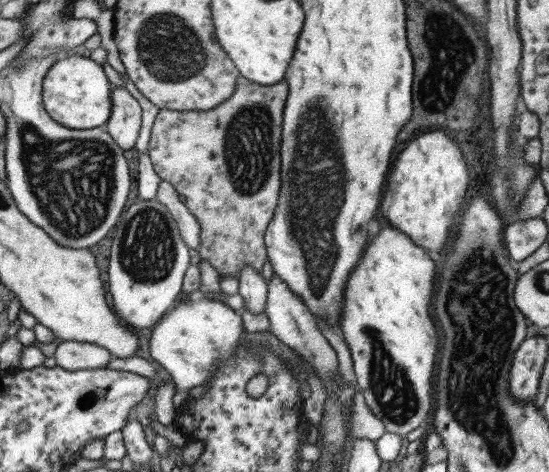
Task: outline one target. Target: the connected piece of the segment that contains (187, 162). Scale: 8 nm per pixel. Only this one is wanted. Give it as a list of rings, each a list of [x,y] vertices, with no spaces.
[[[238,75],[234,93],[232,93],[226,101],[218,103],[218,106],[214,107],[214,109],[190,112],[163,109],[157,112],[153,121],[148,145],[146,147],[146,153],[151,161],[152,169],[156,171],[161,181],[168,183],[170,187],[175,189],[177,195],[184,197],[186,209],[196,218],[198,228],[200,228],[200,245],[198,245],[199,257],[204,259],[204,261],[208,261],[208,263],[214,267],[214,271],[217,271],[219,277],[228,275],[228,277],[238,279],[238,275],[240,275],[240,271],[242,271],[244,267],[252,267],[254,271],[260,272],[262,271],[264,261],[267,260],[263,244],[263,235],[272,217],[274,207],[276,207],[278,193],[280,193],[280,171],[278,171],[278,169],[280,169],[280,117],[282,117],[282,105],[284,105],[286,94],[287,85],[284,80],[274,83],[274,85],[260,85]]]

